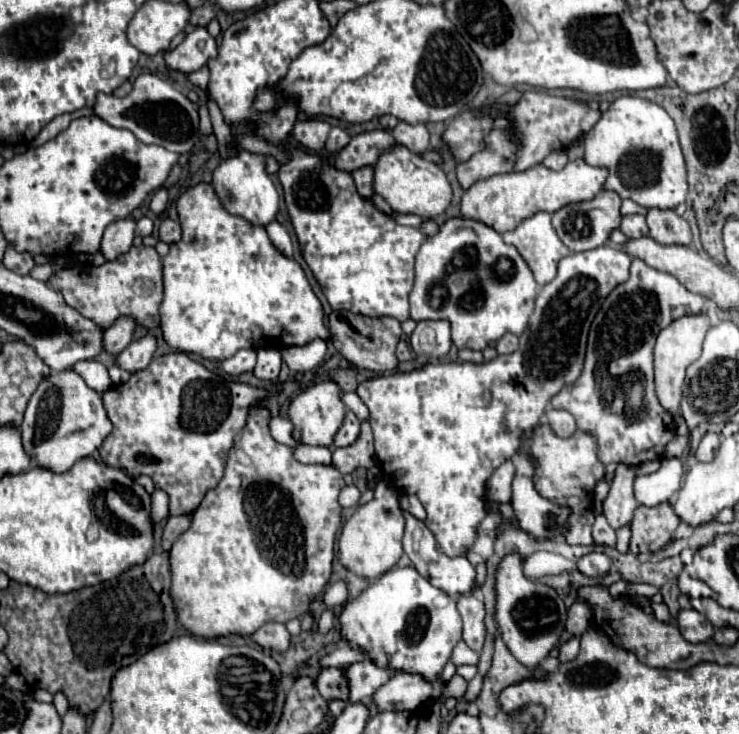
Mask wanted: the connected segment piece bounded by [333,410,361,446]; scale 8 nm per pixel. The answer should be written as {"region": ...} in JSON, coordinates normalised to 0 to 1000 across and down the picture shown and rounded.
{"region":[[[472,559],[464,580],[461,580],[459,589],[453,591],[453,602],[451,602],[451,605],[453,605],[453,608],[475,608],[475,605],[486,597],[486,583],[488,583],[488,575],[486,575],[483,567]]]}

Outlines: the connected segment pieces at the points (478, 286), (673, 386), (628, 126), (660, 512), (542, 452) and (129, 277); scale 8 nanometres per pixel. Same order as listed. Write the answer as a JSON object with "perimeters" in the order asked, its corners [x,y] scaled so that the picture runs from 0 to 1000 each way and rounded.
{"perimeters":[[[[613,297],[605,300],[594,316],[567,338],[564,343],[564,360],[562,360],[562,387],[553,401],[556,409],[556,433],[562,439],[570,436],[608,436],[610,439],[610,455],[613,469],[618,474],[635,474],[635,477],[654,477],[662,466],[675,463],[683,452],[705,458],[716,431],[724,420],[727,406],[727,384],[721,379],[721,371],[716,368],[713,357],[705,351],[697,335],[689,335],[678,327],[678,322],[643,300],[624,300]]],[[[935,428],[935,431],[927,431],[927,433],[911,436],[889,458],[889,469],[886,469],[886,526],[889,526],[889,540],[897,550],[897,556],[908,564],[919,561],[927,501],[946,488],[949,469],[951,469],[957,450],[959,450],[959,433],[954,428]]],[[[838,131],[813,155],[811,166],[797,177],[797,183],[789,183],[789,193],[792,193],[789,218],[797,221],[797,226],[813,226],[824,232],[824,240],[816,253],[819,259],[829,259],[840,270],[854,270],[870,283],[884,283],[884,281],[913,283],[916,278],[927,275],[930,256],[932,256],[927,218],[919,202],[913,169],[892,142],[878,139],[873,134],[862,134],[862,131]]],[[[894,684],[892,689],[865,689],[859,695],[854,722],[854,752],[889,752],[908,741],[908,728],[919,717],[919,706],[911,698],[905,684]]],[[[729,580],[721,589],[721,602],[716,608],[719,619],[724,621],[724,643],[721,643],[721,657],[729,665],[729,670],[754,684],[754,687],[767,687],[773,689],[775,700],[770,703],[770,719],[767,719],[767,738],[770,741],[789,741],[789,744],[802,744],[800,733],[800,717],[805,711],[805,703],[800,698],[800,681],[802,681],[802,665],[805,659],[816,651],[819,635],[808,624],[808,602],[802,594],[792,589],[778,589],[773,597],[756,597],[748,591],[743,580]]],[[[177,335],[175,343],[164,346],[156,354],[145,354],[137,362],[93,362],[80,365],[66,381],[64,390],[83,398],[88,411],[101,420],[115,433],[126,436],[137,447],[147,447],[161,431],[177,428],[185,439],[204,450],[215,444],[215,417],[221,409],[221,373],[218,351],[204,335]]]]}

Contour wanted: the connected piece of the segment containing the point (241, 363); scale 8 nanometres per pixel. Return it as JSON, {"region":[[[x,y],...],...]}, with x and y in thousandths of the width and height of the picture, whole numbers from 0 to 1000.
{"region":[[[334,474],[334,477],[323,477],[310,490],[294,493],[294,499],[299,499],[304,507],[321,512],[321,510],[329,510],[329,507],[340,507],[345,501],[345,493],[348,493],[348,480],[342,474]]]}

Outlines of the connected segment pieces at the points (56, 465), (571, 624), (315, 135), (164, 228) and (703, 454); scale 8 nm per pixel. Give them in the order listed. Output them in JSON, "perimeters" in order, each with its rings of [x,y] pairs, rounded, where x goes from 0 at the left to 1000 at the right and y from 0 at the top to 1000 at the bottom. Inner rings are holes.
{"perimeters":[[[[99,504],[64,512],[45,534],[28,575],[31,610],[42,621],[45,635],[72,643],[91,643],[107,624],[123,621],[150,586],[153,578],[145,569],[137,537],[120,529]]],[[[783,817],[778,820],[773,828],[770,828],[770,837],[767,837],[767,861],[773,861],[775,866],[786,869],[786,864],[792,864],[792,858],[797,856],[797,845],[800,845],[800,826],[792,820],[792,817]]],[[[405,163],[399,169],[399,191],[424,207],[432,207],[440,199],[440,188],[448,177],[448,169],[440,163]]],[[[223,297],[215,308],[215,324],[223,330],[223,332],[237,332],[245,327],[245,308],[229,297]]],[[[957,589],[940,613],[940,621],[946,629],[962,629],[968,624],[968,616],[973,610],[973,594],[968,589]]]]}

